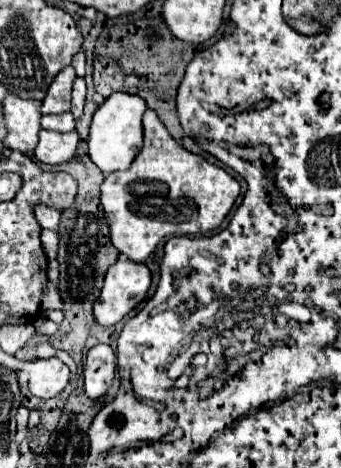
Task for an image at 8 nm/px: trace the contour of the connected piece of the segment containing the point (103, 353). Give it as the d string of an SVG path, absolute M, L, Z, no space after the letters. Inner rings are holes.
M95 345L87 353L87 361L83 367L87 397L91 399L105 397L113 387L115 369L117 369L117 361L111 345Z

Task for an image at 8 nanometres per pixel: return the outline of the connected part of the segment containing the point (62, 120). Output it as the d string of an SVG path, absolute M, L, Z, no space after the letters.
M59 113L59 115L43 115L41 119L41 125L43 129L49 129L49 131L73 131L75 129L75 119L71 113Z

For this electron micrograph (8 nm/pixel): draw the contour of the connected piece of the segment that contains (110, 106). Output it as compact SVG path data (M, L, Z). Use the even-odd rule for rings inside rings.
M123 91L111 95L103 105L97 107L89 131L89 157L103 173L127 169L133 163L135 155L139 153L139 147L143 147L141 125L145 111L147 111L147 103L143 103L143 99Z

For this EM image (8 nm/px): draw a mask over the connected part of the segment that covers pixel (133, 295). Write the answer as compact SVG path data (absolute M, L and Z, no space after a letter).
M119 259L109 267L105 285L99 299L93 305L95 319L109 327L119 323L133 307L137 307L149 291L151 271L143 263Z

